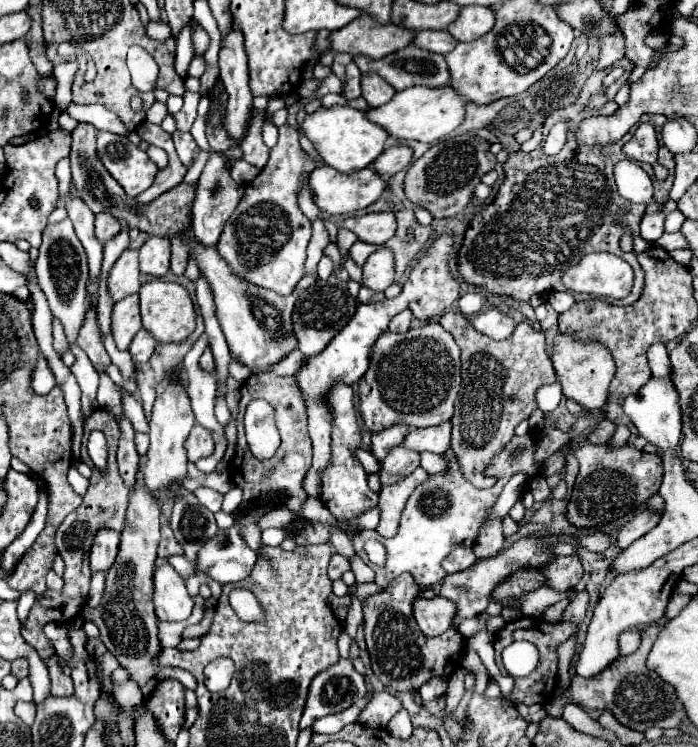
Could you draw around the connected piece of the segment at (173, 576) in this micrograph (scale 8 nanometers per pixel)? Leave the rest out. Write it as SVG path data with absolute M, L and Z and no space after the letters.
M164 562L154 572L154 606L156 616L162 622L174 622L174 620L186 620L192 614L194 600L188 596L184 580L178 576L178 572Z

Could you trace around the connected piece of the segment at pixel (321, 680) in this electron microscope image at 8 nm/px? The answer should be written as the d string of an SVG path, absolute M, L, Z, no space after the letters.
M338 660L338 664L320 672L308 692L308 702L300 720L300 730L310 728L318 718L342 712L354 702L366 698L366 680L354 670L350 660Z

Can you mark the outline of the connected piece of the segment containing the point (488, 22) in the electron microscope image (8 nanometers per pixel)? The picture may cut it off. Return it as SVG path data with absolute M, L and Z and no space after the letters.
M466 6L448 26L448 32L460 42L474 42L494 28L494 10L484 6Z

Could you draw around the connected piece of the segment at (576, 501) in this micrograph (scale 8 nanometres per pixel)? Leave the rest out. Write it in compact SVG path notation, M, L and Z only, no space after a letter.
M584 444L576 450L580 460L580 474L576 478L570 502L568 522L582 528L604 526L628 512L638 510L650 496L654 496L662 482L660 454L646 454L630 444L612 448L610 444Z

